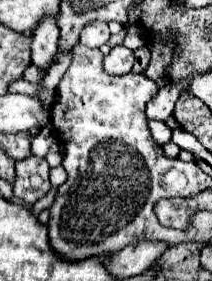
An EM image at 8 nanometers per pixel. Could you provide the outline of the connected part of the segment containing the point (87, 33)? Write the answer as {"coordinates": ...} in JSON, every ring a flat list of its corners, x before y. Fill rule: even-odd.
{"coordinates":[[91,23,81,33,81,45,85,47,101,47,109,41,109,27,107,23]]}

